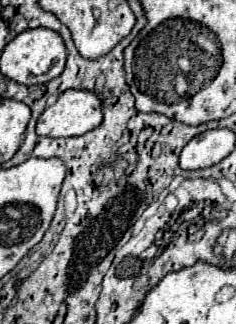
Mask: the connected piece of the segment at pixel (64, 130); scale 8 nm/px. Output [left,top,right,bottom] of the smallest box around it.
[35,89,101,137]

